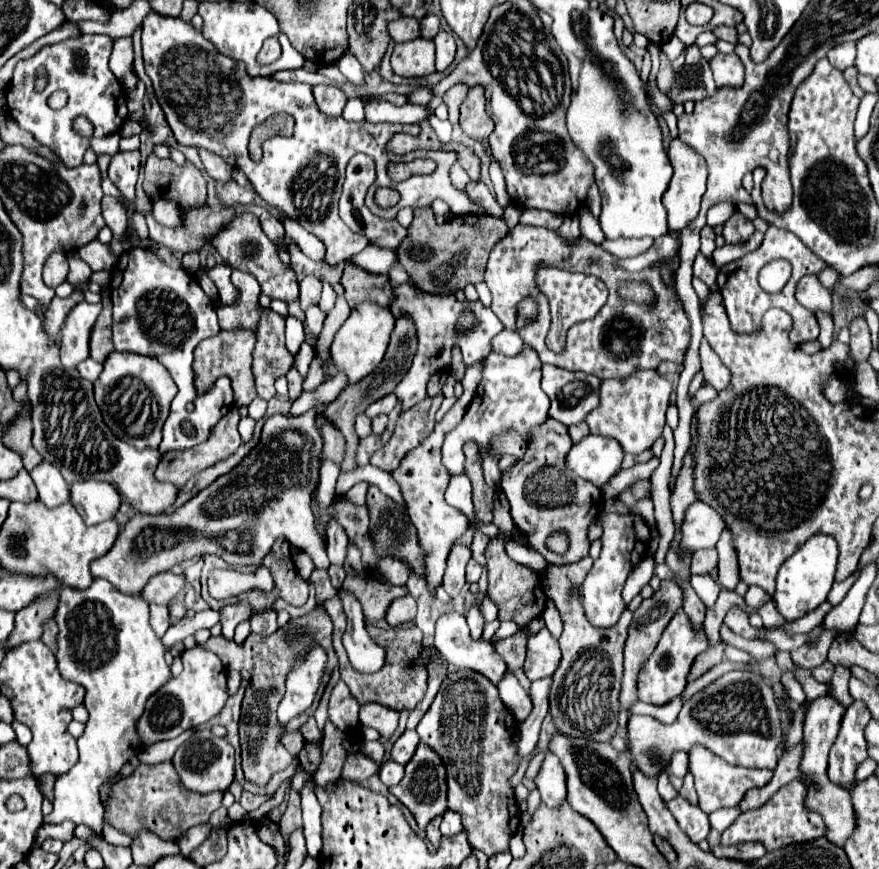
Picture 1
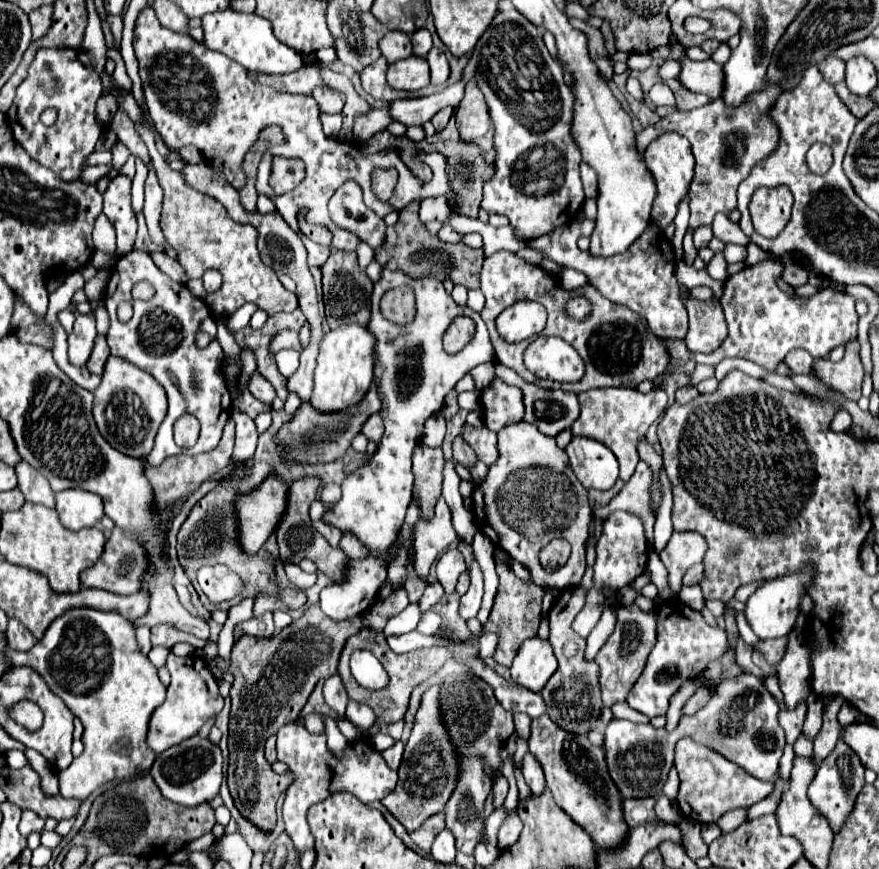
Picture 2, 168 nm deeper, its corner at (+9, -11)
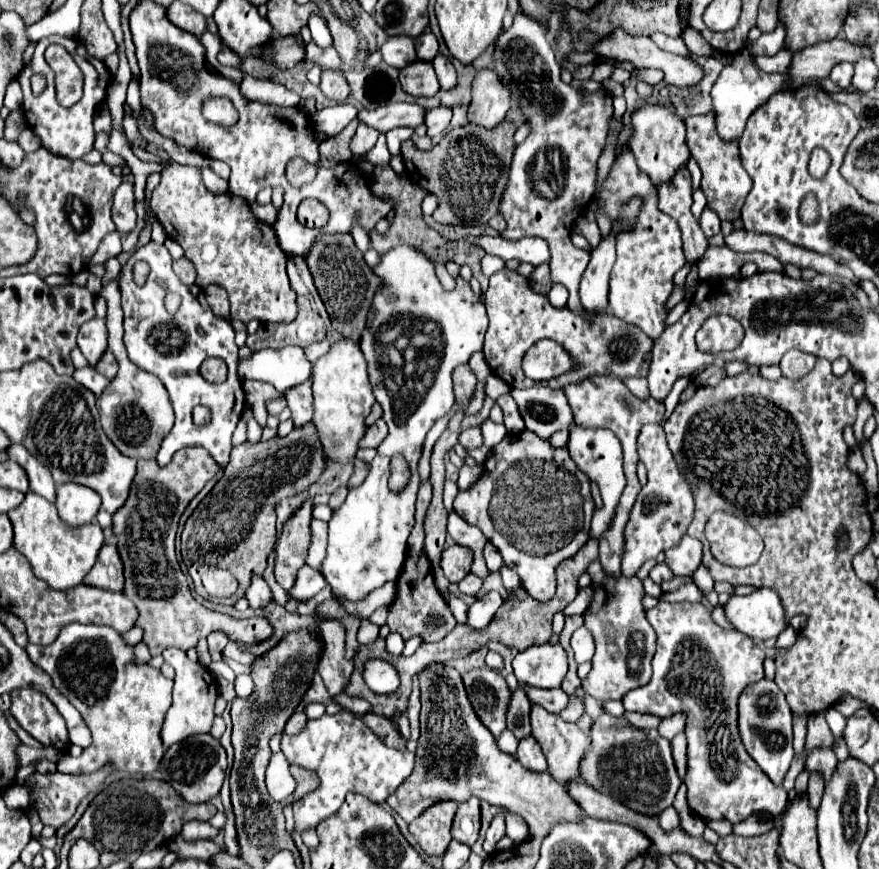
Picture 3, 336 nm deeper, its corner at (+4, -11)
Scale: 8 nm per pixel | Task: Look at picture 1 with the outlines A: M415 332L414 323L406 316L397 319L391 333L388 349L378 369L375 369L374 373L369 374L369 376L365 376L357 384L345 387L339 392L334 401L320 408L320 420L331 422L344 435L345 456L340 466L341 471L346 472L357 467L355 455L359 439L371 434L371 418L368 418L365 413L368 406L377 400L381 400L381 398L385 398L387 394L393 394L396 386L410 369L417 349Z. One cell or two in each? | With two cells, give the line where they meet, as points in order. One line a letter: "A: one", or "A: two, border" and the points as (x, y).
A: two, border (364, 413), (361, 413), (354, 420), (355, 434), (359, 438)

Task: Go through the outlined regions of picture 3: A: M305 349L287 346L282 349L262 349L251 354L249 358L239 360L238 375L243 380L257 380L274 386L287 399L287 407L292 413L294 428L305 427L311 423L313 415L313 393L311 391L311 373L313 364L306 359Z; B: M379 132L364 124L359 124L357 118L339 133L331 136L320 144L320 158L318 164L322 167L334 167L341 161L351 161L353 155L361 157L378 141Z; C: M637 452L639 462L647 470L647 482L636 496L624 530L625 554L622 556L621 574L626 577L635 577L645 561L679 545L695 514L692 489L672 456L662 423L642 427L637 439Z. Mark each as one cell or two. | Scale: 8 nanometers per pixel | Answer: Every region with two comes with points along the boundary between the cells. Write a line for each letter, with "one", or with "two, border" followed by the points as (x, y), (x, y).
A: two, border (310, 378), (308, 377), (282, 394)
B: two, border (359, 124), (348, 144), (348, 148), (353, 154)
C: one

